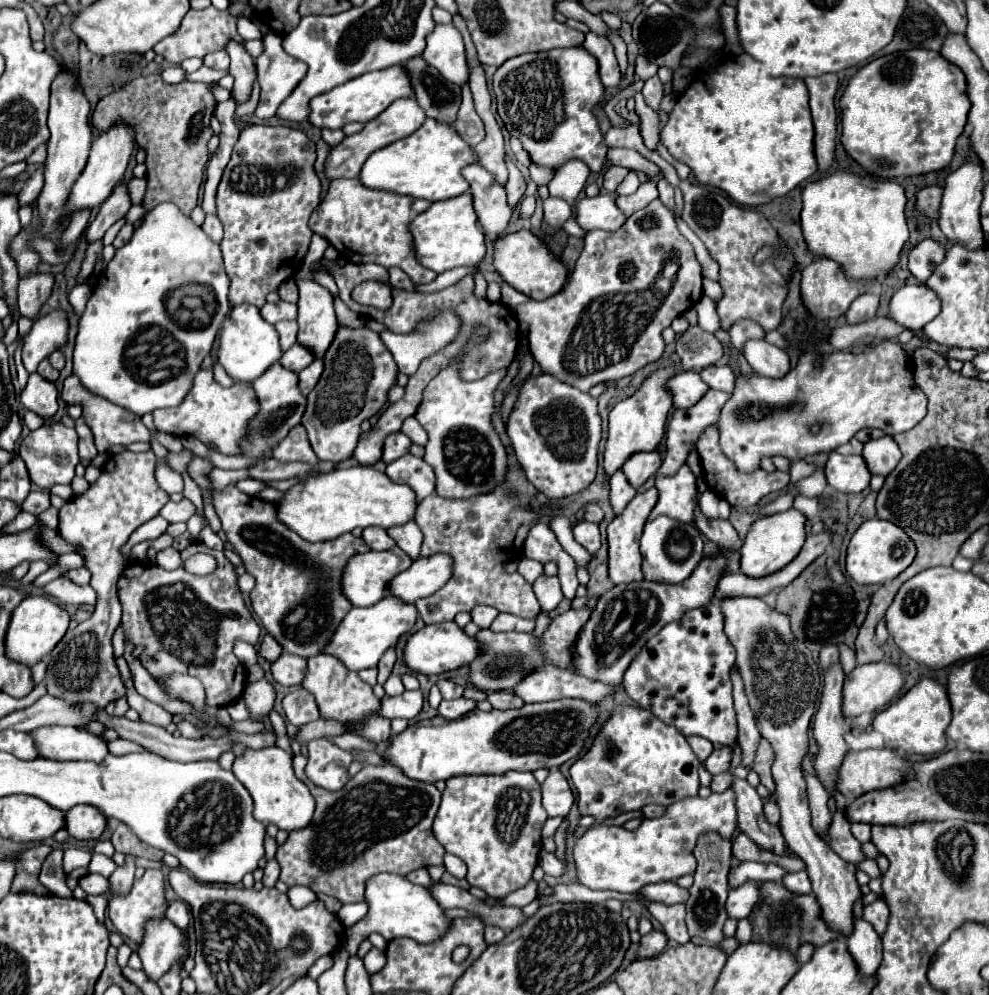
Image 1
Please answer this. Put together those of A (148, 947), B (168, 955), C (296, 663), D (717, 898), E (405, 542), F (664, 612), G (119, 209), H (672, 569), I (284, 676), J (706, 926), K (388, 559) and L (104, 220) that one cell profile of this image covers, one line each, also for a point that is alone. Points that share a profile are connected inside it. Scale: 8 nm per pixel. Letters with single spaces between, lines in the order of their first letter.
A B
C I
D J
E
F
G L
H
K

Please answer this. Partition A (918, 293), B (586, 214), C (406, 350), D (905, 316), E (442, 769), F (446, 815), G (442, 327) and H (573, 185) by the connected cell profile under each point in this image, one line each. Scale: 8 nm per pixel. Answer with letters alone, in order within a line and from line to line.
A D
B
C G
E
F
H

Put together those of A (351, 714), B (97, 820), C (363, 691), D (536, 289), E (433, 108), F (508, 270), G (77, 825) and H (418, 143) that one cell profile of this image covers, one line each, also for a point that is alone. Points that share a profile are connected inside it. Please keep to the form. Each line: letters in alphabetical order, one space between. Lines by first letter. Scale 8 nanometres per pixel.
A C
B G
D F
E
H

